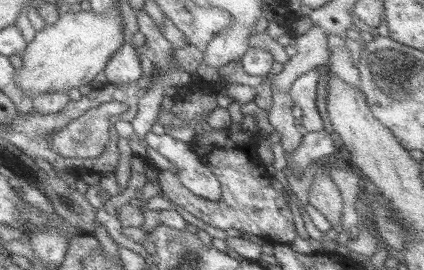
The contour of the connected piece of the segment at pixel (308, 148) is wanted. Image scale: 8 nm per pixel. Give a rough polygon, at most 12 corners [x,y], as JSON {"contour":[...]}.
{"contour":[[324,131],[305,132],[284,154],[285,168],[306,168],[333,154],[334,141]]}

